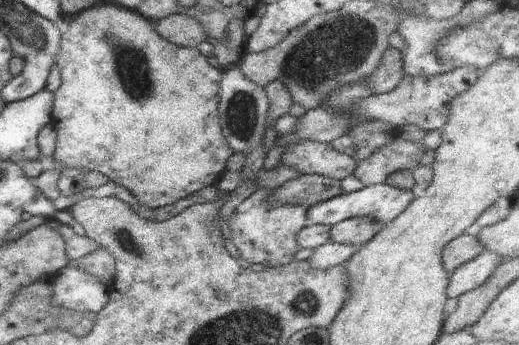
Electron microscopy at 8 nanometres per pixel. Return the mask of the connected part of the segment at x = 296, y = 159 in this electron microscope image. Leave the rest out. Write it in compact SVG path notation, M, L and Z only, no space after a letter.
M316 140L313 141L300 141L300 143L294 143L290 147L288 153L282 151L278 164L280 165L294 165L301 174L317 174L331 179L338 179L341 181L346 179L349 175L354 174L357 161L352 156L346 156L338 151L332 149L329 143L321 143Z

